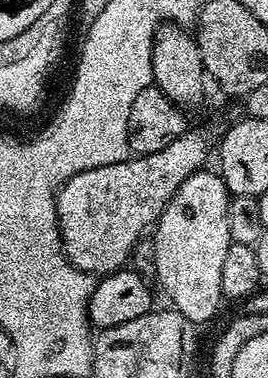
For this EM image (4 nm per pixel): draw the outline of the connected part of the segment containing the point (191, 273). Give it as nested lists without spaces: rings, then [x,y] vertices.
[[[203,169],[192,173],[168,201],[164,213],[152,231],[156,261],[154,275],[171,299],[173,310],[179,311],[195,325],[206,323],[218,315],[224,304],[220,276],[224,256],[230,248],[228,205],[231,194],[217,170]]]

